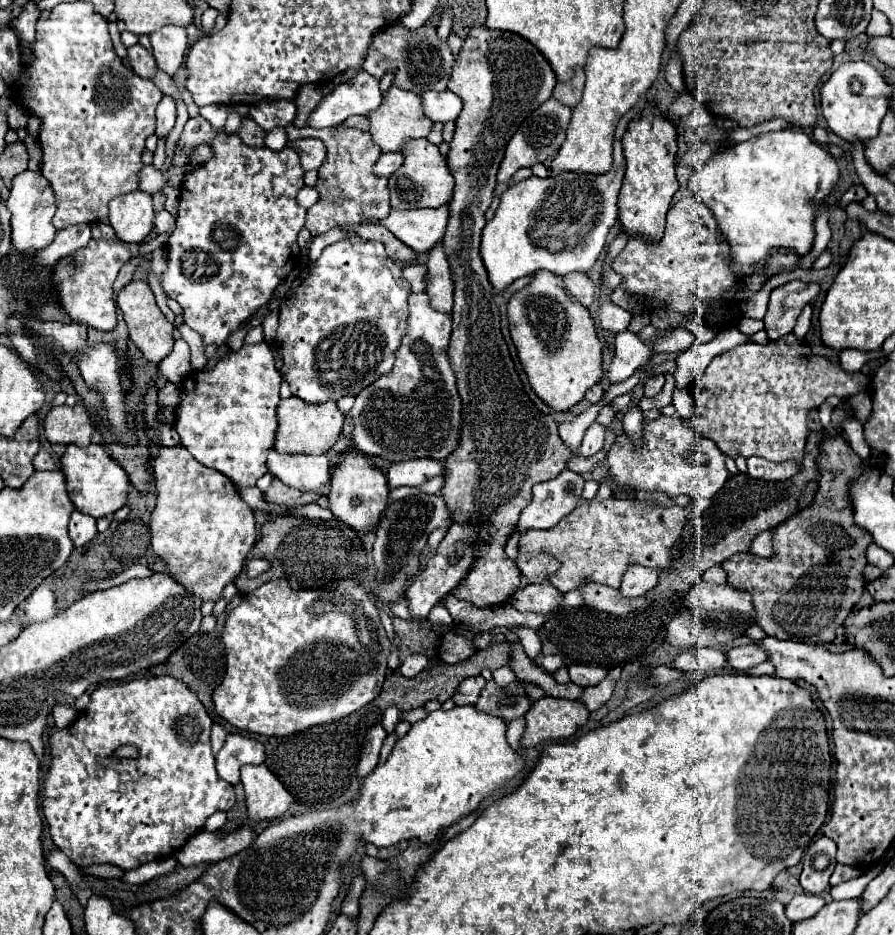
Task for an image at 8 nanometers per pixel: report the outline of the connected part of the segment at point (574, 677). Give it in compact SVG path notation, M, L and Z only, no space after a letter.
M571 665L569 667L569 677L579 687L597 685L605 675L607 675L607 669L599 669L599 667L587 667L587 665Z

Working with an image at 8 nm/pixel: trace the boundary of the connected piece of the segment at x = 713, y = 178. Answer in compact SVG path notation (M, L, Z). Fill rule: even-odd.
M777 131L763 133L763 137L739 143L735 147L721 147L711 161L707 161L691 177L691 191L701 197L701 201L711 207L717 219L717 227L731 247L731 271L737 277L747 277L757 273L771 249L791 249L799 257L807 255L815 239L815 217L819 207L829 199L835 183L839 181L839 167L835 159L819 143L809 139L799 131Z

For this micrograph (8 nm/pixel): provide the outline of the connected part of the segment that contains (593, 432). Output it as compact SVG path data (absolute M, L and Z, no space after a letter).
M591 423L591 427L585 431L585 437L577 449L579 457L593 457L595 453L599 453L603 449L603 441L605 441L605 427Z

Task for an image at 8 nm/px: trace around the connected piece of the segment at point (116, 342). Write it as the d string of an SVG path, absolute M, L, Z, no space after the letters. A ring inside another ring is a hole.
M117 321L117 327L113 331L95 331L95 329L87 329L89 339L87 345L93 347L97 343L109 343L113 347L119 349L119 353L125 353L129 347L129 333L127 333L127 325L125 321Z

